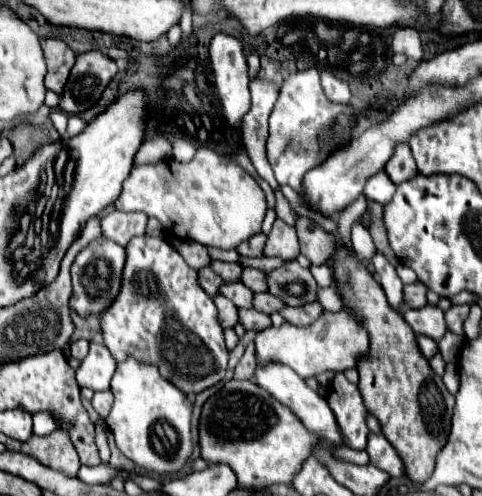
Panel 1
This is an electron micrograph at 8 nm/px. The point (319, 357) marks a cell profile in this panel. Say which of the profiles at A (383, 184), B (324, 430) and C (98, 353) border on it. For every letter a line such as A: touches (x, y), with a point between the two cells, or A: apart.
A: apart
B: touches (285, 365)
C: apart

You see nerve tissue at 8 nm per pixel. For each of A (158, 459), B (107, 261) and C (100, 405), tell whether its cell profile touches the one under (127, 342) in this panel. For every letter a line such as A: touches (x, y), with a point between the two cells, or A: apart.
A: touches (158, 368)
B: touches (121, 282)
C: apart

